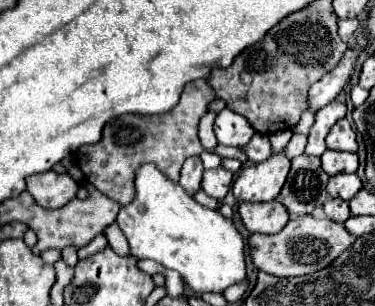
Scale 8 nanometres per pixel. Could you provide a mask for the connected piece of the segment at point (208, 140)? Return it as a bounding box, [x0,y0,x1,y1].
[198,112,218,150]

